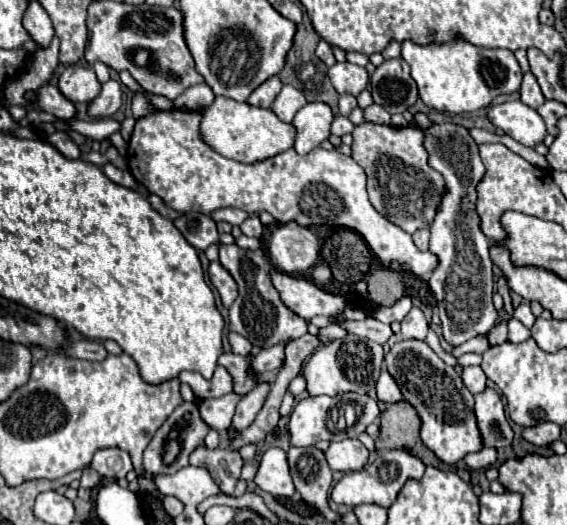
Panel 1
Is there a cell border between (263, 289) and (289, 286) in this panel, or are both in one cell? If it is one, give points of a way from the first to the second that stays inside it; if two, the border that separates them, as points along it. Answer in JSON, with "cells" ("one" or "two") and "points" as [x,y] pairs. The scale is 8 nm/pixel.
{"cells":"two","points":[[273,268],[270,273],[271,280],[274,287],[278,290],[282,301],[296,315],[309,322]]}

